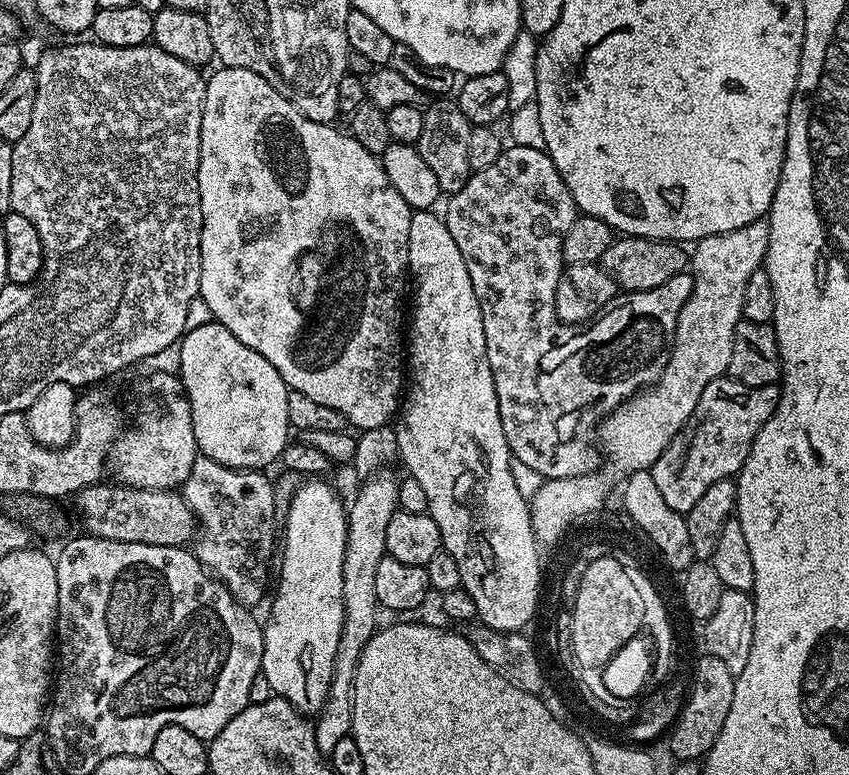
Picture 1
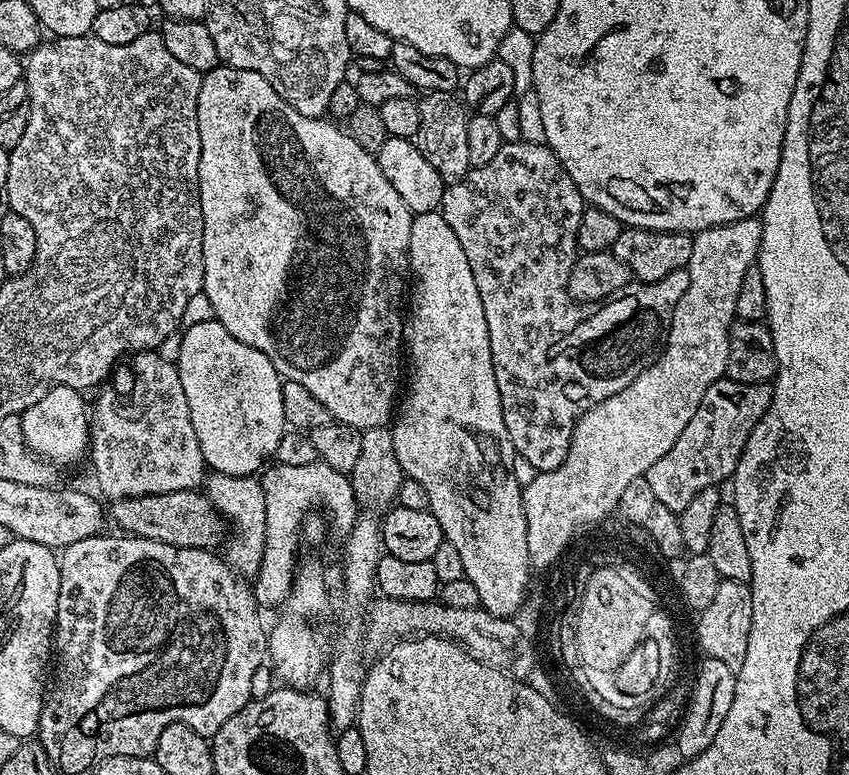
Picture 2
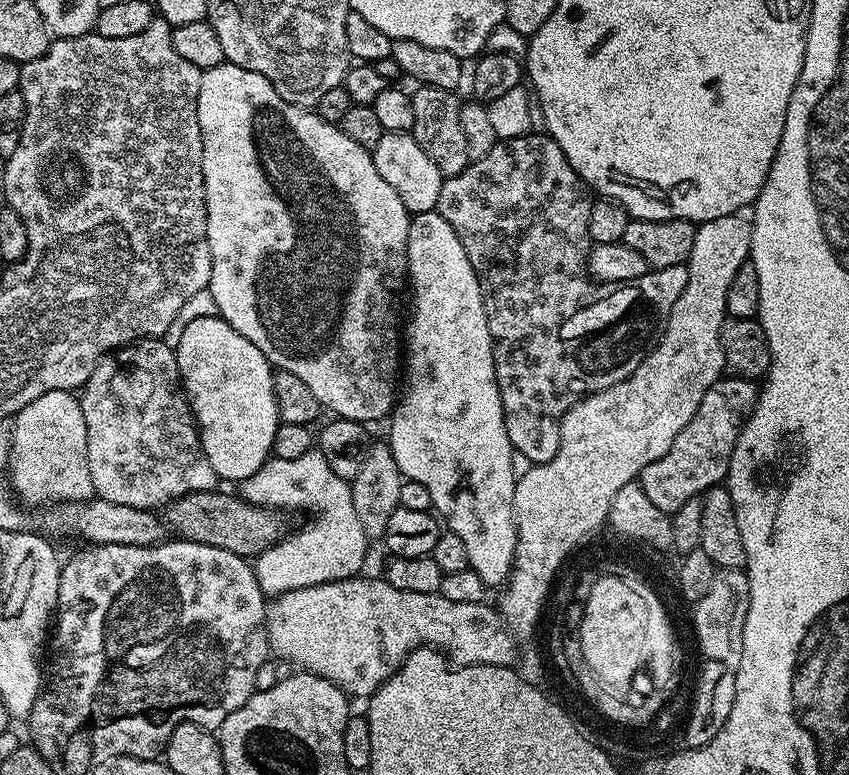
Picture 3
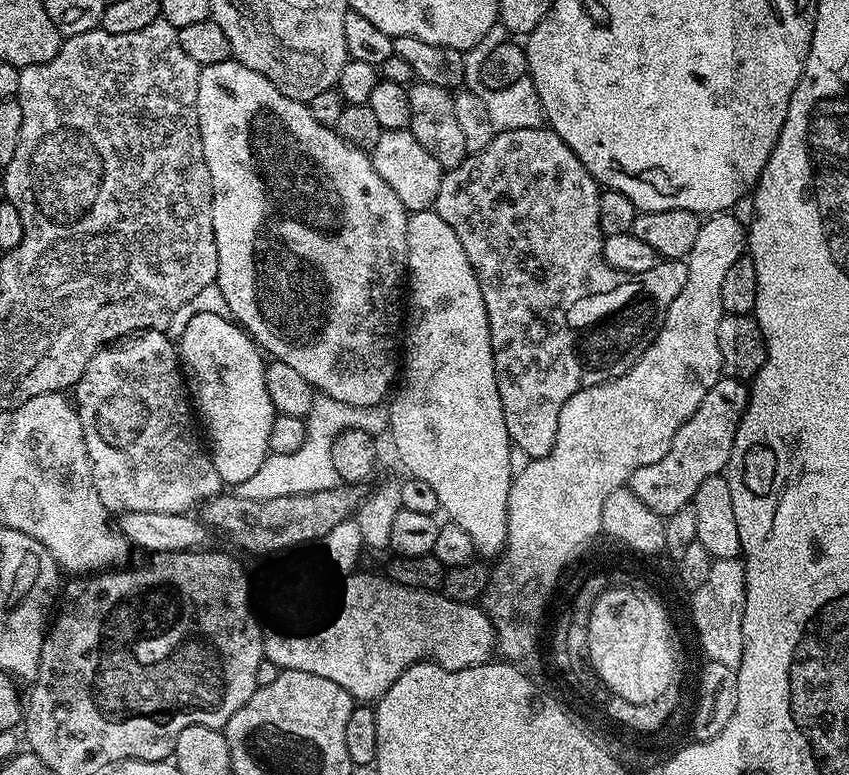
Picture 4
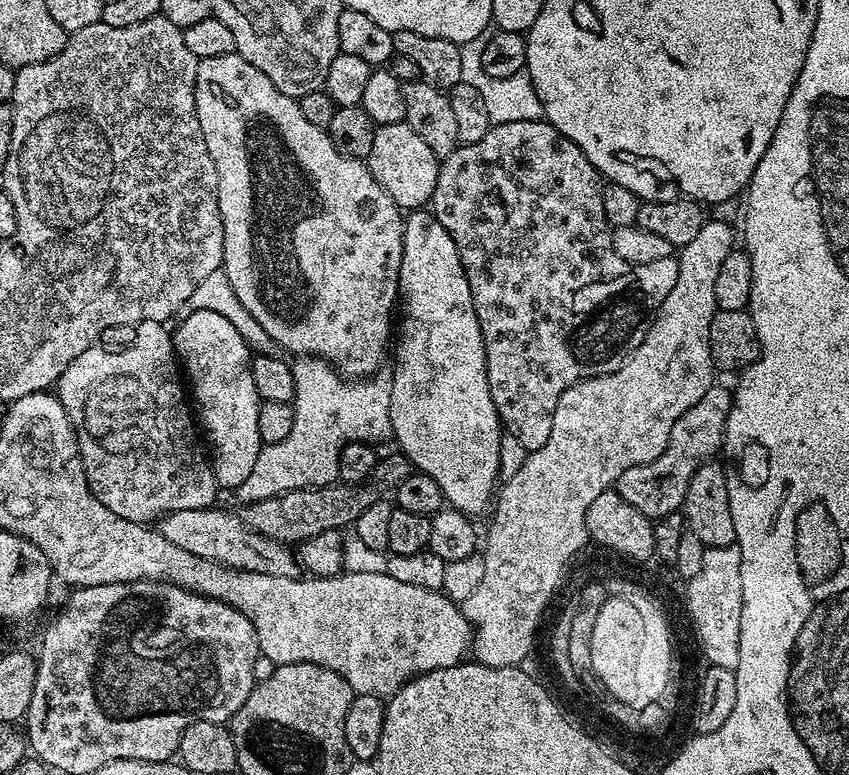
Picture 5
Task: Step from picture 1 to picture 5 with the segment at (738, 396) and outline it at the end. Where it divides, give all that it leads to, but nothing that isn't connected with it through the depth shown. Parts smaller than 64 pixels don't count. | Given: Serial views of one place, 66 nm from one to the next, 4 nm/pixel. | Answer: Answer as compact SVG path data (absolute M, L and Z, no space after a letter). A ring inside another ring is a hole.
M720 382L713 383L710 390L670 430L670 442L654 462L646 462L642 466L630 466L616 480L614 491L634 510L649 518L669 516L671 512L681 511L686 490L690 486L690 478L698 470L698 466L709 463L712 456L721 451L724 447L724 431L726 430L726 418L732 409L731 387L723 388Z

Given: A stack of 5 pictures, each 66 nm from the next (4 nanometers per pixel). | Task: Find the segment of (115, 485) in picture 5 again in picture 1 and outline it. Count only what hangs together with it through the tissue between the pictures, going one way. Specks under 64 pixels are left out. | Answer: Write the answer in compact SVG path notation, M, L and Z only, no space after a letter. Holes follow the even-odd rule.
M154 373L144 380L140 392L144 395L144 413L136 420L136 425L129 427L112 445L110 453L110 472L116 475L117 485L132 488L162 488L176 490L183 485L190 474L198 455L196 439L194 438L194 422L190 414L188 395L184 393L184 385L180 383L179 375L170 373Z

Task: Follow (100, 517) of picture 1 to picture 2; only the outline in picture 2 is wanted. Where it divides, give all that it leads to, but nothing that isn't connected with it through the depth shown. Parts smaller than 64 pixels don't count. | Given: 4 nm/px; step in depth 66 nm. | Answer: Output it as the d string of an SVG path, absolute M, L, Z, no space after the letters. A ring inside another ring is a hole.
M200 490L167 492L149 496L129 496L115 500L110 506L110 516L129 536L150 538L166 542L175 548L207 548L216 550L225 543L226 521Z

